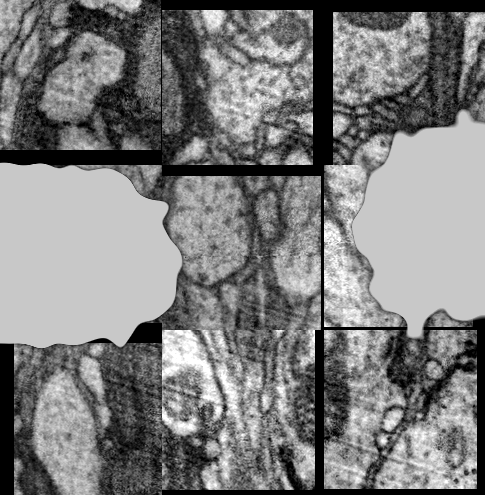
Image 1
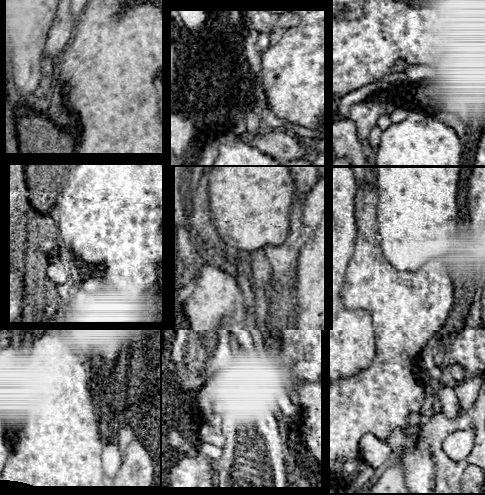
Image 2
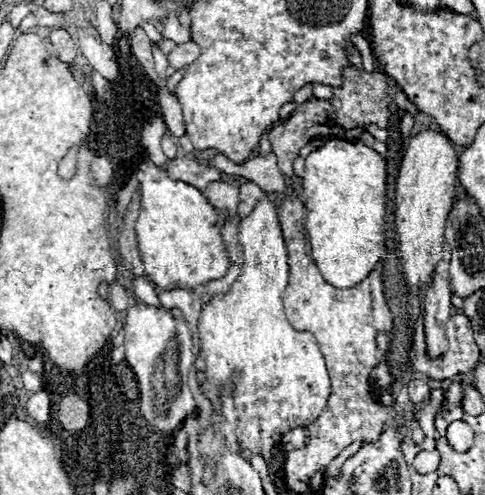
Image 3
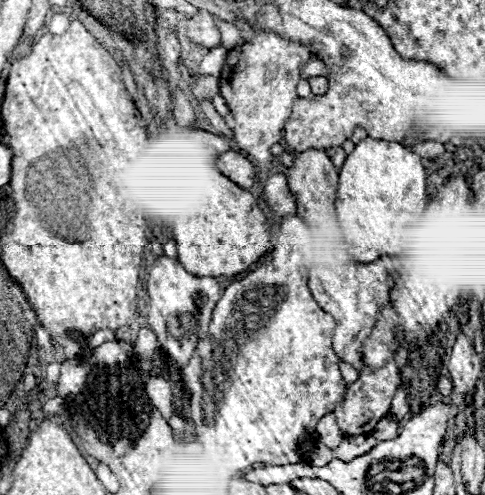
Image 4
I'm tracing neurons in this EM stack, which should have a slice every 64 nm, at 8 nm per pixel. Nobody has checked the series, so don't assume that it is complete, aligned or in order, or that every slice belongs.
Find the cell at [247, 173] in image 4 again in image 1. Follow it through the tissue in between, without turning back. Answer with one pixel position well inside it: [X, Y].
[266, 208]

